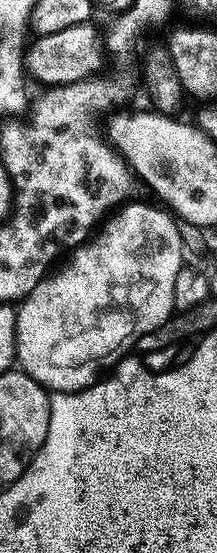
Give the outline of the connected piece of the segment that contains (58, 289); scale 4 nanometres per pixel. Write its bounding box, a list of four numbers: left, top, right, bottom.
[16,202,186,392]

